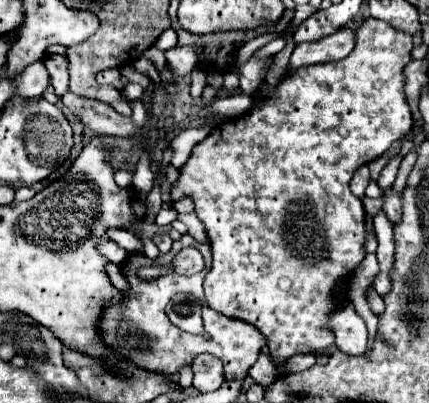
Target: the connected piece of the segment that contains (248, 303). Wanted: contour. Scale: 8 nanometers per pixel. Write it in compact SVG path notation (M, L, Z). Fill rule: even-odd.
M372 17L366 19L362 23L362 27L356 31L356 45L346 59L342 59L338 63L310 65L310 67L296 69L294 73L286 75L286 79L280 81L274 89L270 89L268 99L264 99L258 107L252 107L252 111L248 115L238 117L237 121L229 119L220 123L214 129L214 133L210 133L210 137L206 137L198 145L194 145L190 159L180 169L180 179L170 189L172 201L190 197L194 201L196 215L206 225L208 241L210 241L212 253L214 253L212 269L204 279L204 293L206 293L208 307L212 307L214 311L224 313L228 317L242 319L242 321L254 325L258 331L262 331L262 335L268 341L266 345L270 349L270 359L274 361L274 365L278 367L280 373L286 373L284 361L290 359L292 355L296 355L296 353L320 355L320 353L326 353L334 345L334 333L330 331L330 315L340 307L338 297L344 295L344 291L348 287L346 281L358 271L358 267L366 255L366 249L364 249L366 211L364 211L362 201L350 193L348 183L358 167L378 159L384 151L388 151L388 147L396 139L400 139L402 135L406 135L412 129L412 115L410 115L410 107L408 107L406 95L404 95L404 67L412 59L410 51L412 51L412 37L408 33L402 33L402 31L390 27L386 21L378 21ZM312 221L314 221L314 227L316 227L316 223L322 225L322 229L324 229L322 235L312 235Z

